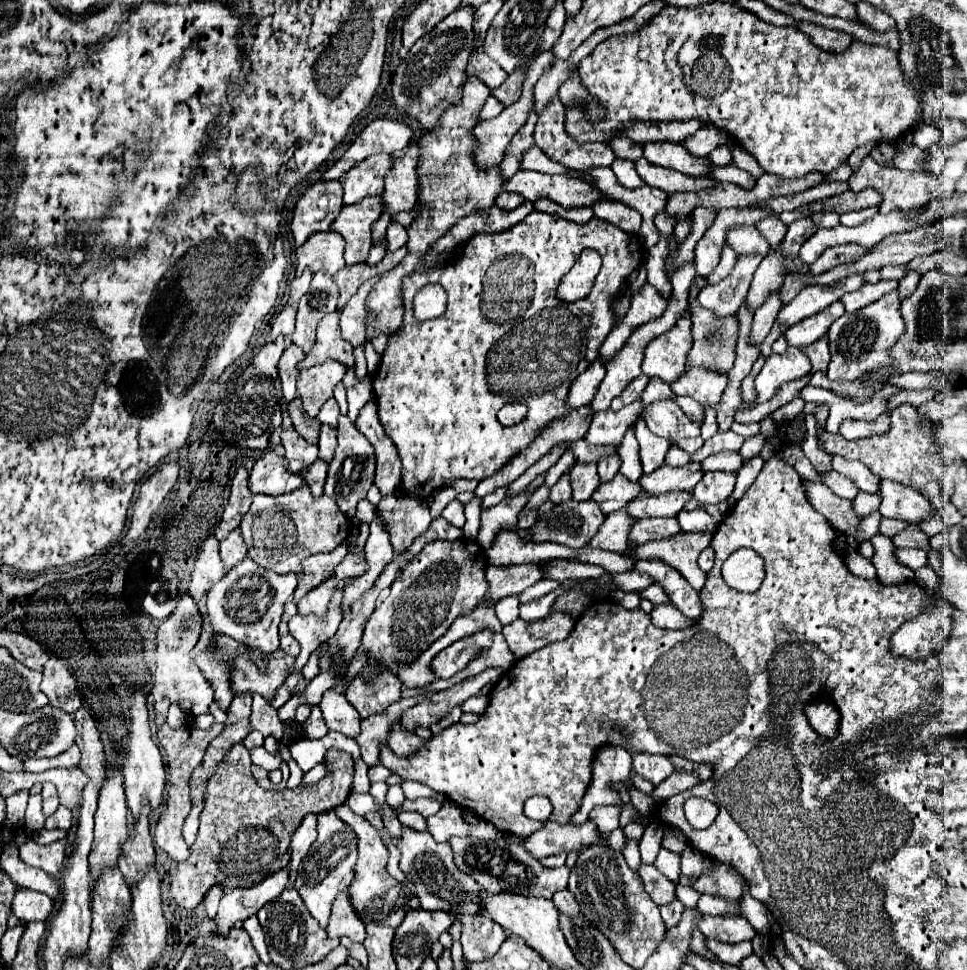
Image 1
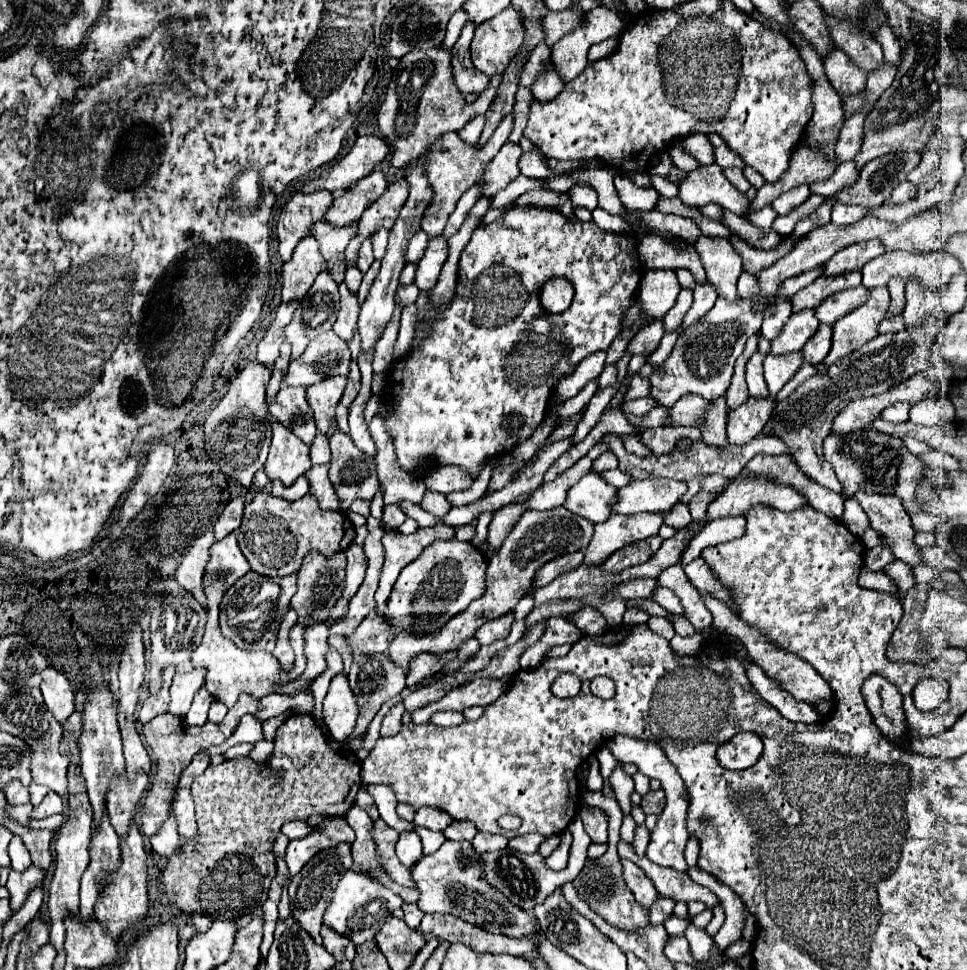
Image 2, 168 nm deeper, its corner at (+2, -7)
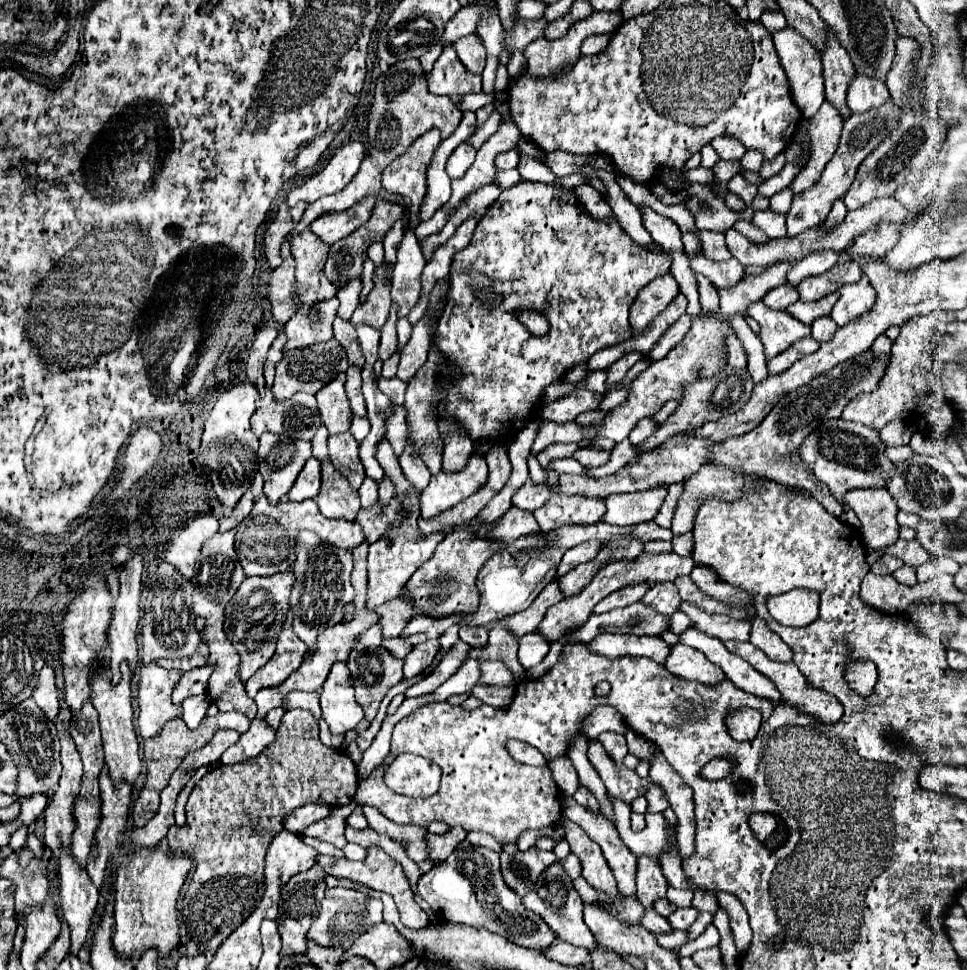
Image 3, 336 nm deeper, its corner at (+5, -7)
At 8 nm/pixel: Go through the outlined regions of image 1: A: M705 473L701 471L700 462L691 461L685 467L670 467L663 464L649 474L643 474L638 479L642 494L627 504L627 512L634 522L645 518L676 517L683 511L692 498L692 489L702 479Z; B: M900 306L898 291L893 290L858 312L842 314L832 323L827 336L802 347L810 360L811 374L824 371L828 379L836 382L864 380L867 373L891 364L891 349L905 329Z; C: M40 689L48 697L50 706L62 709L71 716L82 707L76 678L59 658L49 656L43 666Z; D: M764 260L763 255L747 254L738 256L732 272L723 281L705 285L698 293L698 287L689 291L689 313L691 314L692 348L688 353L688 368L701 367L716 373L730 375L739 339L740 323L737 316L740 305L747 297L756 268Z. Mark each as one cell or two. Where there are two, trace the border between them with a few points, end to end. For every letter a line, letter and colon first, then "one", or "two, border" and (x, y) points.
A: two, border (690, 492), (688, 490), (676, 490), (663, 492), (659, 495), (642, 493)
B: two, border (827, 336), (830, 353), (827, 371)
C: one
D: two, border (698, 293), (696, 299), (703, 308), (712, 310), (719, 316), (736, 314)

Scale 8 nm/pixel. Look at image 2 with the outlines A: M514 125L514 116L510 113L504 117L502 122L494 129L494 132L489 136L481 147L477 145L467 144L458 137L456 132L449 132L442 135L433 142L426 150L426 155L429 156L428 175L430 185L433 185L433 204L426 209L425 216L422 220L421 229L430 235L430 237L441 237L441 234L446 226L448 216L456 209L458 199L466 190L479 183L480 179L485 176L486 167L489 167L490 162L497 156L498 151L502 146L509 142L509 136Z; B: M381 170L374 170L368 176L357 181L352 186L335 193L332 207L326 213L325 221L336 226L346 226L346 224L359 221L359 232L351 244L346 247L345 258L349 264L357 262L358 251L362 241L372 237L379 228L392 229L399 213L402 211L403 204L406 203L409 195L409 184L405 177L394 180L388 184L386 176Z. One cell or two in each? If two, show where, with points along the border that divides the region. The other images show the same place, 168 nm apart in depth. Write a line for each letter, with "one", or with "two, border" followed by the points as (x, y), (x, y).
A: one
B: two, border (388, 184), (384, 191), (361, 214), (359, 220)

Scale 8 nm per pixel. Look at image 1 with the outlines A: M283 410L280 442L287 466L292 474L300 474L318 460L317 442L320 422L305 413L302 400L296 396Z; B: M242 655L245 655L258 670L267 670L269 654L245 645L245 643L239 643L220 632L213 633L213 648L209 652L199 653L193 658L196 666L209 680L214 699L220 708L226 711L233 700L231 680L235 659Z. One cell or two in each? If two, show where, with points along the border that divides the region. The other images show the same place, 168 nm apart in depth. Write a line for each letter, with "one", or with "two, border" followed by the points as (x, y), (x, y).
A: two, border (286, 409), (293, 427), (308, 442), (316, 445)
B: one

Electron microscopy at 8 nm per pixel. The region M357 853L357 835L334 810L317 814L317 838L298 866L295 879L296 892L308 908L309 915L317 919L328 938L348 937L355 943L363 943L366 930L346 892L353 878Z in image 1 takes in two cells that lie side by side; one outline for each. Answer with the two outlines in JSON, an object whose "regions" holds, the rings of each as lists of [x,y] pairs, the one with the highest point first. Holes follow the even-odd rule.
{"regions":[[[[334,810],[317,814],[317,838],[298,866],[294,888],[308,908],[309,915],[317,919],[324,930],[329,925],[333,901],[352,882],[357,858],[357,835],[354,830],[337,817]]],[[[347,892],[336,896],[331,906],[329,925],[325,929],[328,938],[348,937],[355,943],[363,943],[366,938],[366,930],[363,921],[360,920]]]]}

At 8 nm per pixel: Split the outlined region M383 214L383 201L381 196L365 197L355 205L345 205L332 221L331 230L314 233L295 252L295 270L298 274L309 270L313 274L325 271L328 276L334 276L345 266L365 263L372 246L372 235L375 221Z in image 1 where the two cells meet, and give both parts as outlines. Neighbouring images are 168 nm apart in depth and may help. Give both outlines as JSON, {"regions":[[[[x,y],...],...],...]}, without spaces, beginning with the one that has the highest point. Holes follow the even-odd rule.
{"regions":[[[[381,196],[365,197],[355,205],[345,205],[332,221],[331,230],[344,238],[345,266],[365,263],[372,246],[375,221],[383,214]]],[[[335,231],[314,233],[295,252],[295,270],[298,274],[309,270],[313,274],[325,271],[334,276],[345,267],[345,241]]]]}

